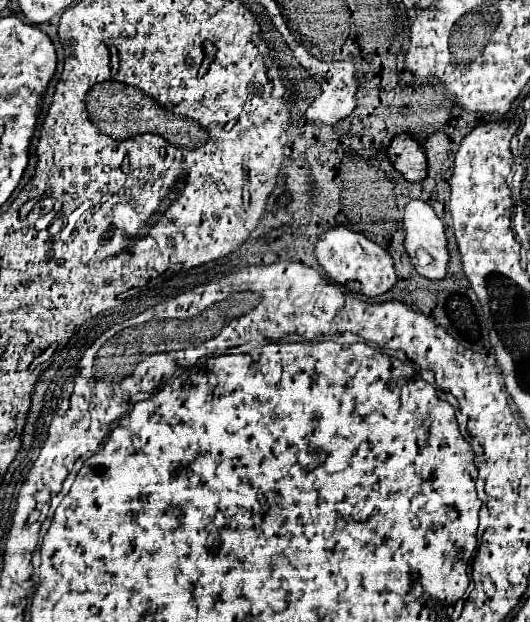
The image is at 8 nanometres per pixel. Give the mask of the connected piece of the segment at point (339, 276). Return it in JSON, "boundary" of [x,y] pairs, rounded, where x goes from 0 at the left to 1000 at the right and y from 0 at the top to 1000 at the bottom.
{"boundary":[[[626,363],[600,379],[592,395],[592,412],[615,444],[638,457],[649,457],[653,466],[687,476],[717,476],[732,469],[747,453],[747,437],[736,408],[694,386],[679,373],[664,373],[653,363]]]}

